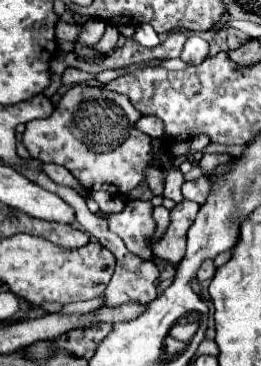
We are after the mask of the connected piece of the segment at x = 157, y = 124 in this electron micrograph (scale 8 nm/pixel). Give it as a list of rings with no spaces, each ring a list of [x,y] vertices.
[[[144,116],[138,120],[138,130],[152,138],[162,138],[164,136],[164,122],[156,116]]]

